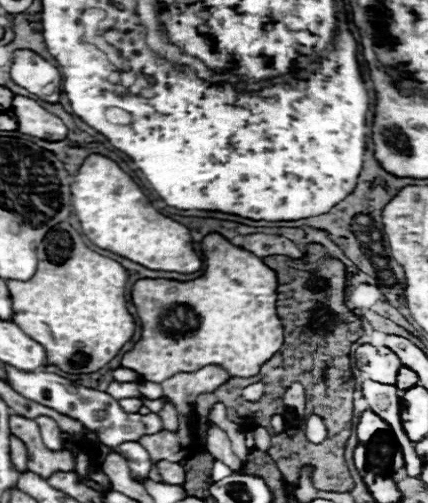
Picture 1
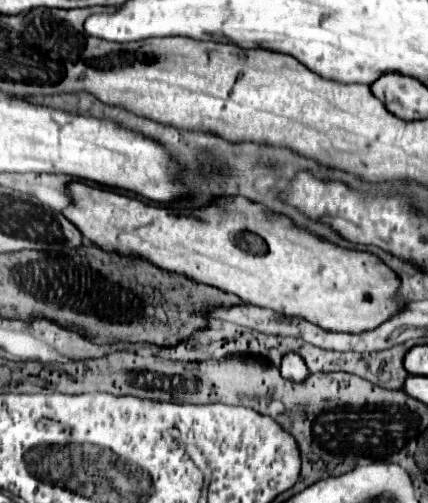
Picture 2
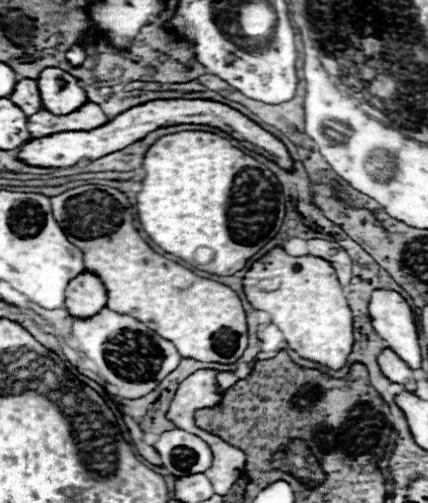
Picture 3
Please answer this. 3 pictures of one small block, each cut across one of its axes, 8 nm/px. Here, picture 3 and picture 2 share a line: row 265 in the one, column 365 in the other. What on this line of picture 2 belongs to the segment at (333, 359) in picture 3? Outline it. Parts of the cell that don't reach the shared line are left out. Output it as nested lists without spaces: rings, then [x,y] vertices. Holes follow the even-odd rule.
[[[72,182],[70,196],[74,200],[74,206],[64,210],[66,218],[102,250],[148,258],[152,264],[164,270],[186,274],[194,278],[196,282],[216,286],[224,292],[232,292],[248,304],[270,308],[286,316],[308,318],[310,322],[318,324],[324,330],[352,332],[352,334],[372,330],[380,326],[384,320],[388,320],[392,314],[396,314],[396,310],[400,310],[400,306],[392,298],[400,286],[400,278],[376,256],[368,252],[344,250],[330,242],[318,240],[310,232],[290,226],[290,222],[282,216],[268,218],[260,204],[252,204],[246,198],[240,198],[240,196],[222,198],[218,204],[210,208],[192,210],[190,214],[180,216],[180,214],[174,214],[170,208],[152,206],[152,204],[122,196],[122,194],[114,194],[110,190],[88,186],[84,182]],[[242,232],[258,234],[266,242],[268,252],[252,254],[252,252],[242,250],[240,244],[236,244],[236,238]]]

